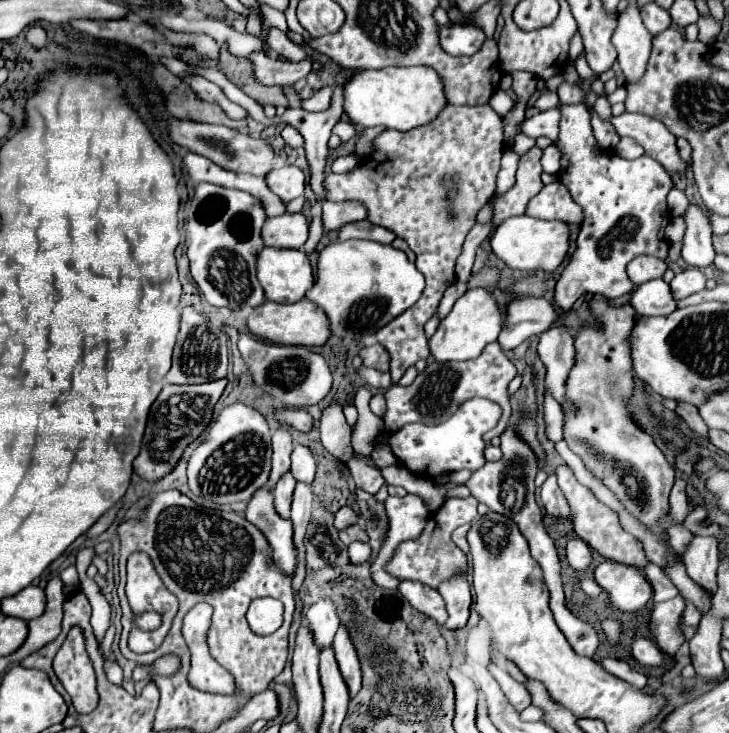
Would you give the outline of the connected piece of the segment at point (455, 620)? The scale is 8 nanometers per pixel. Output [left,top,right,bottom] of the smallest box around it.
[439,573,473,629]

